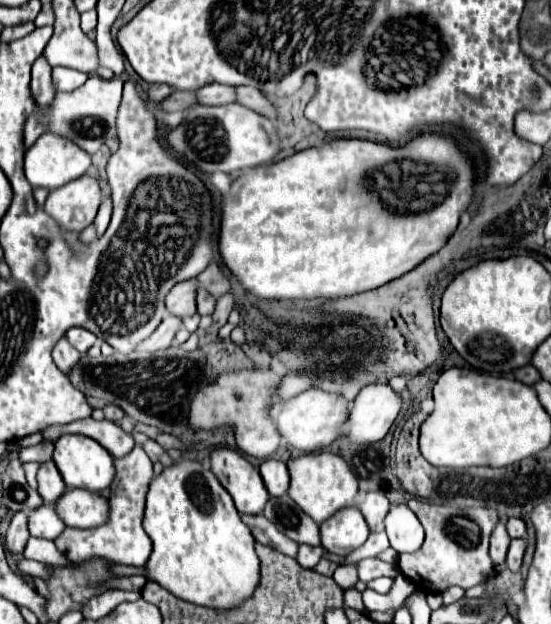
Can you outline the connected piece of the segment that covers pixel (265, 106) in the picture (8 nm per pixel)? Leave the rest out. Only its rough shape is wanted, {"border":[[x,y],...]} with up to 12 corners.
{"border":[[237,86],[237,102],[275,120],[275,106],[251,86]]}

